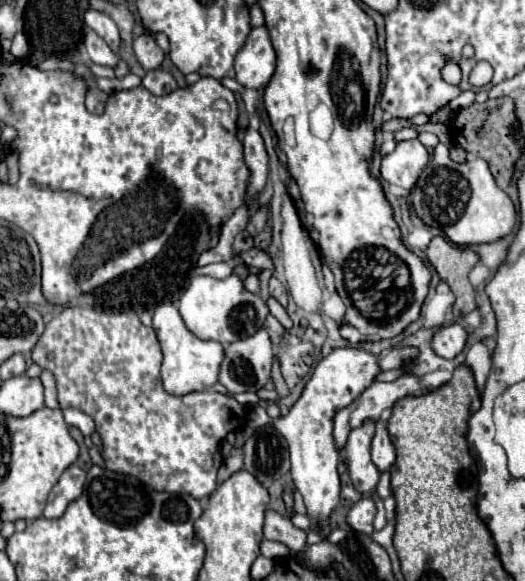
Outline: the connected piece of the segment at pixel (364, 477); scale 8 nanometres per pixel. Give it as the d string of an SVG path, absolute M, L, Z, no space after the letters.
M373 421L363 423L363 427L351 431L347 445L341 451L343 461L349 465L349 475L355 489L367 497L371 497L377 491L377 483L381 477L379 469L375 467L369 455L373 433L375 433L375 423Z

